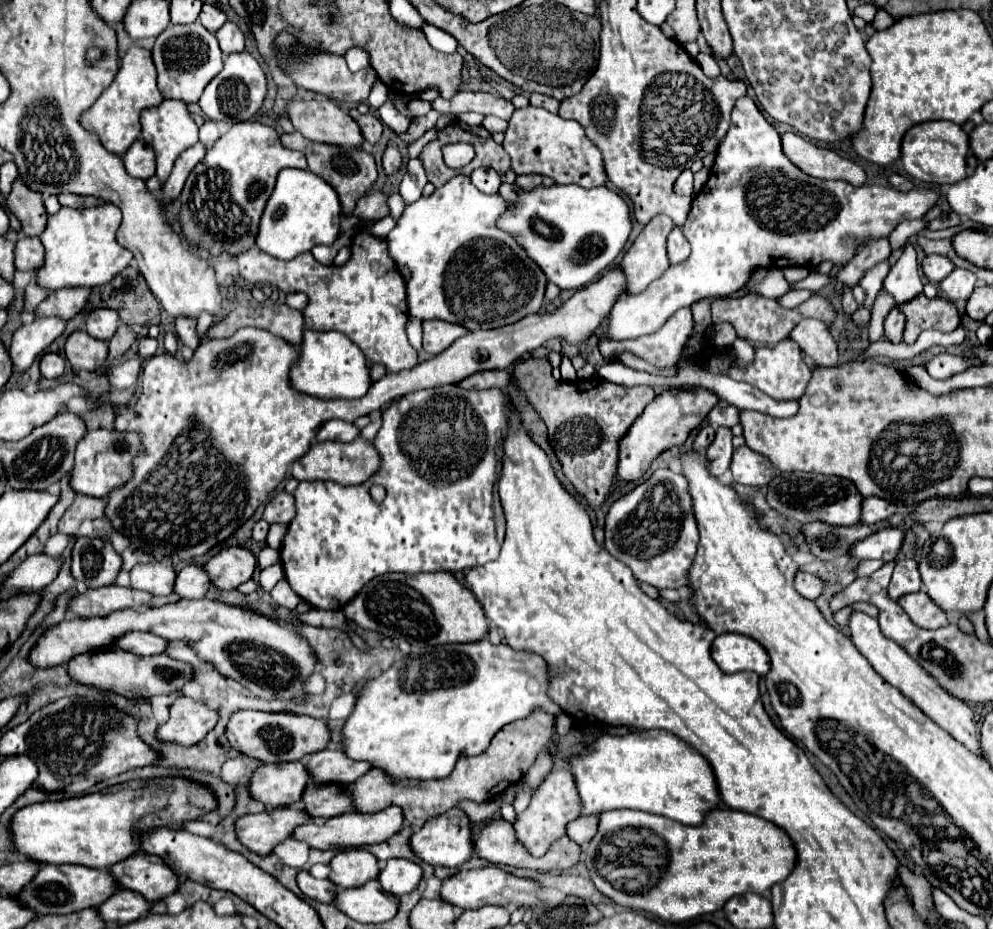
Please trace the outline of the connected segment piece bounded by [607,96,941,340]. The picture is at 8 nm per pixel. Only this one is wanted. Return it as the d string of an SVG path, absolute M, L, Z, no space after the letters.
M743 96L737 100L731 112L731 128L717 150L709 180L693 198L689 218L681 228L687 242L691 244L691 256L685 262L671 266L659 280L653 280L643 292L621 296L621 300L613 306L609 314L609 340L627 340L651 334L659 330L667 322L667 318L677 312L677 308L691 306L693 302L711 296L729 296L743 288L751 272L759 266L809 266L811 258L813 266L819 266L825 260L845 264L845 260L849 260L849 256L857 252L857 244L861 244L861 240L867 240L867 236L889 236L903 220L923 218L939 202L939 198L941 188L915 186L909 192L899 192L895 188L883 186L853 188L845 182L807 176L785 156L779 142L779 132L765 120L757 104L749 96Z

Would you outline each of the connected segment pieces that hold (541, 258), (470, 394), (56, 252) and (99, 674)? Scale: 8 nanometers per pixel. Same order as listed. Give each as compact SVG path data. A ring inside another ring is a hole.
M503 182L499 194L511 206L499 216L497 228L511 234L527 256L545 272L547 280L561 290L587 286L619 256L631 232L629 206L615 190L605 186L587 190L577 184L553 184L526 192L515 184Z
M449 384L449 386L441 386L441 388L429 388L429 390L421 390L421 392L411 392L409 396L403 396L401 400L395 400L385 412L383 412L383 426L377 432L373 444L381 454L381 470L371 476L365 484L361 486L341 486L337 482L299 482L299 486L295 488L293 496L295 496L295 506L297 506L297 516L291 522L291 526L287 528L287 534L283 538L283 544L279 548L279 556L281 556L281 564L283 564L283 572L285 572L285 580L289 582L289 586L311 606L321 608L321 610L341 610L349 600L353 600L359 590L373 580L375 576L383 576L389 572L403 572L403 574L417 574L417 572L457 572L457 570L467 570L467 568L475 568L475 566L483 566L487 562L493 562L499 556L499 542L495 536L495 522L493 522L493 508L491 508L491 500L493 500L493 486L497 482L497 468L501 462L501 446L503 440L507 436L507 414L509 414L509 398L505 392L501 392L499 388L489 388L489 390L463 390L457 388L457 384ZM373 484L381 484L387 490L387 496L383 502L375 502L369 494L369 488Z
M99 204L91 208L61 208L47 218L47 226L39 236L45 248L45 260L35 270L35 280L41 288L95 288L111 282L123 268L129 266L133 254L121 248L115 240L121 212L113 204Z
M107 648L97 652L85 652L81 656L73 656L69 660L69 676L87 686L95 686L99 690L109 690L121 694L125 698L151 698L155 694L175 694L183 688L185 682L191 680L191 666L177 662L165 654L159 656L137 656L129 652L121 652L119 648Z

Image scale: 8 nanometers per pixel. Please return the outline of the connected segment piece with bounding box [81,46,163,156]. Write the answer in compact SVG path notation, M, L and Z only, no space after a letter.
M131 46L127 50L127 54L121 60L121 68L117 70L111 86L103 92L103 96L81 116L81 126L87 132L93 132L99 142L113 154L123 156L129 146L141 136L141 128L139 128L139 114L143 108L149 106L157 106L163 96L157 90L155 84L155 68L153 68L153 60L151 60L151 52Z

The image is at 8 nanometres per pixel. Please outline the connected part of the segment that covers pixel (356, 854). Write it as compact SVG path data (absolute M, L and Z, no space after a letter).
M343 850L329 862L329 880L337 888L361 886L373 878L377 878L379 866L377 858L365 850Z

